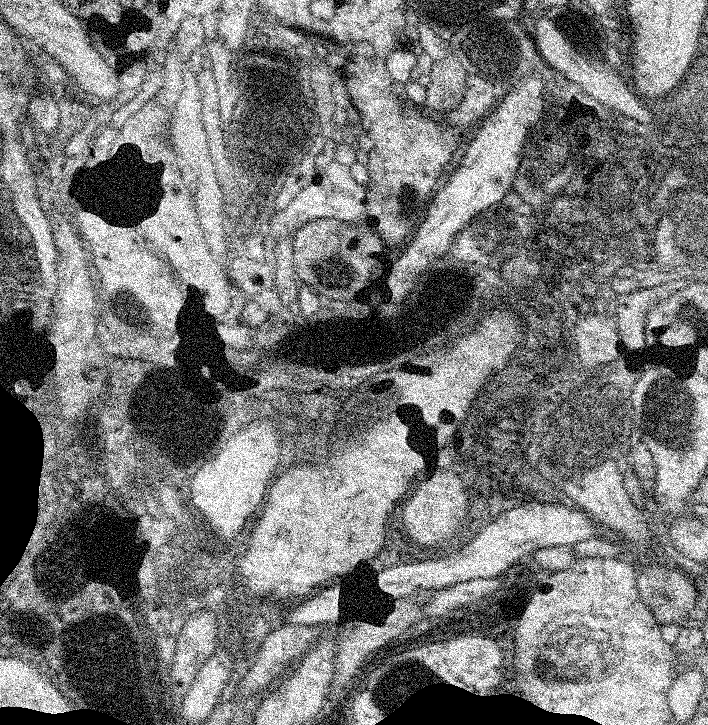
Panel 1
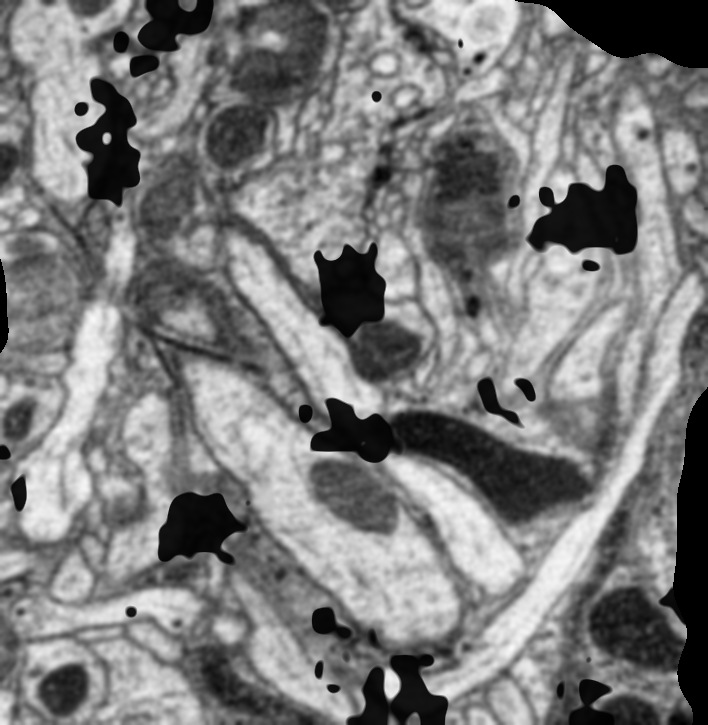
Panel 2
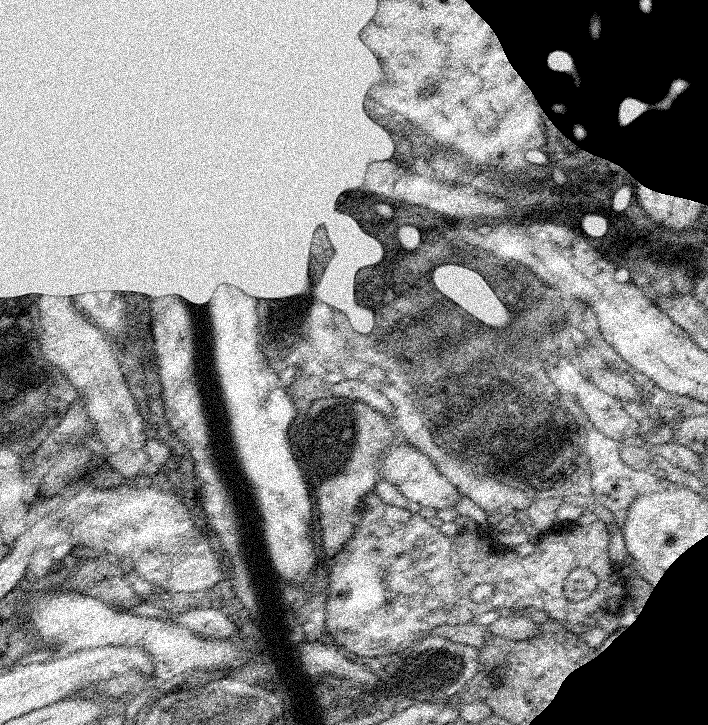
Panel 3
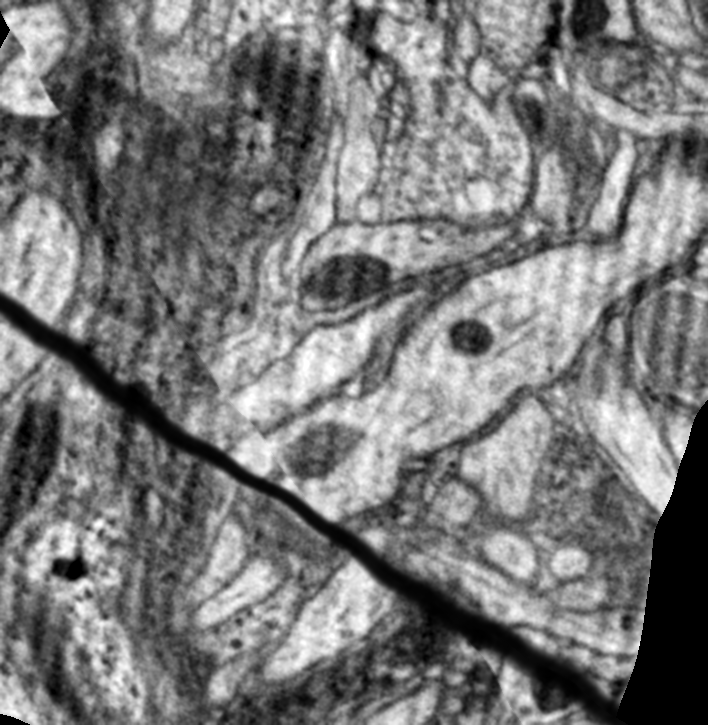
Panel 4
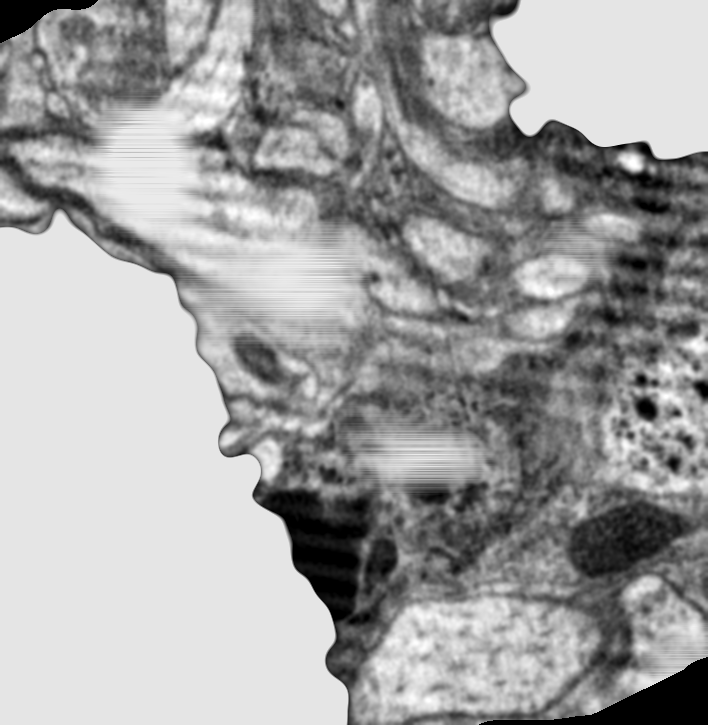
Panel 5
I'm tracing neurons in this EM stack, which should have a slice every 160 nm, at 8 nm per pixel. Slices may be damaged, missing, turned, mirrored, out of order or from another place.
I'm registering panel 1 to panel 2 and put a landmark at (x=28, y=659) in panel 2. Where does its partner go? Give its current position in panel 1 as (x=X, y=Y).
(x=692, y=573)

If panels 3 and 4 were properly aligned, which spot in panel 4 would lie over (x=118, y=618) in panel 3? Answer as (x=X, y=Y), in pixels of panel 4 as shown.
(x=604, y=465)

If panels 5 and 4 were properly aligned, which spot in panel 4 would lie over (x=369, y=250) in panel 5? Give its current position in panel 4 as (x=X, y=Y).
(x=369, y=428)

